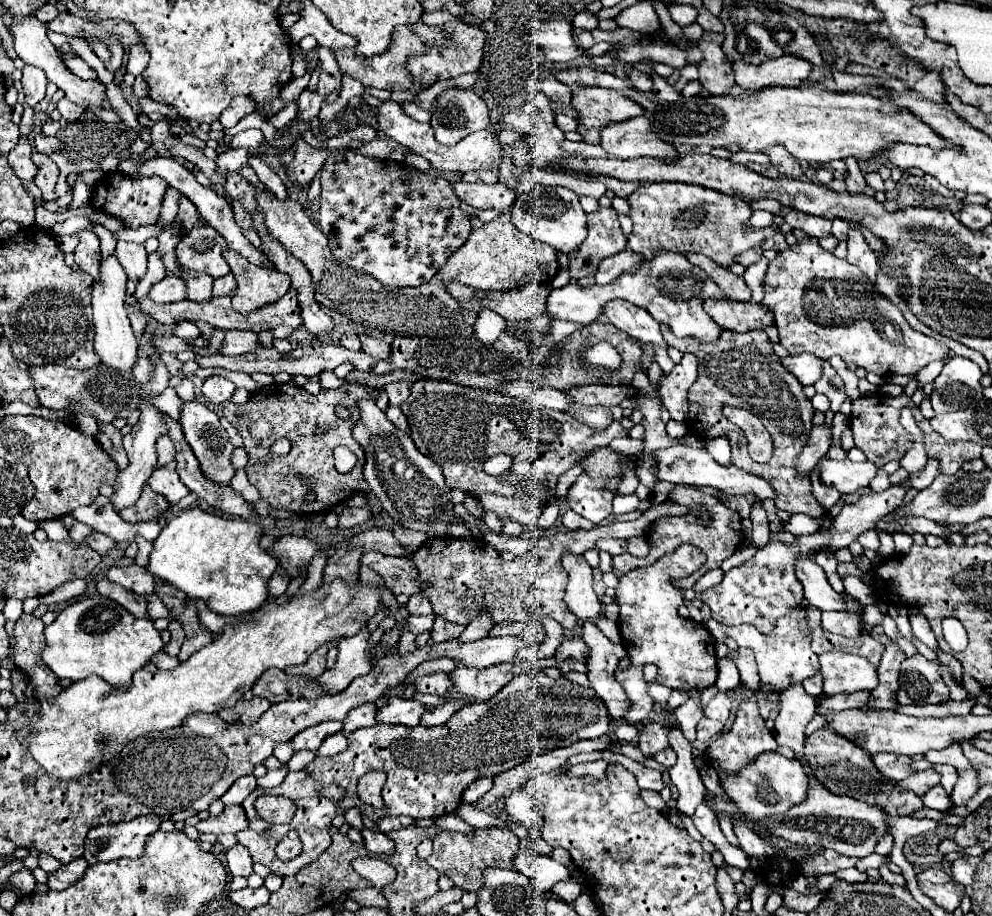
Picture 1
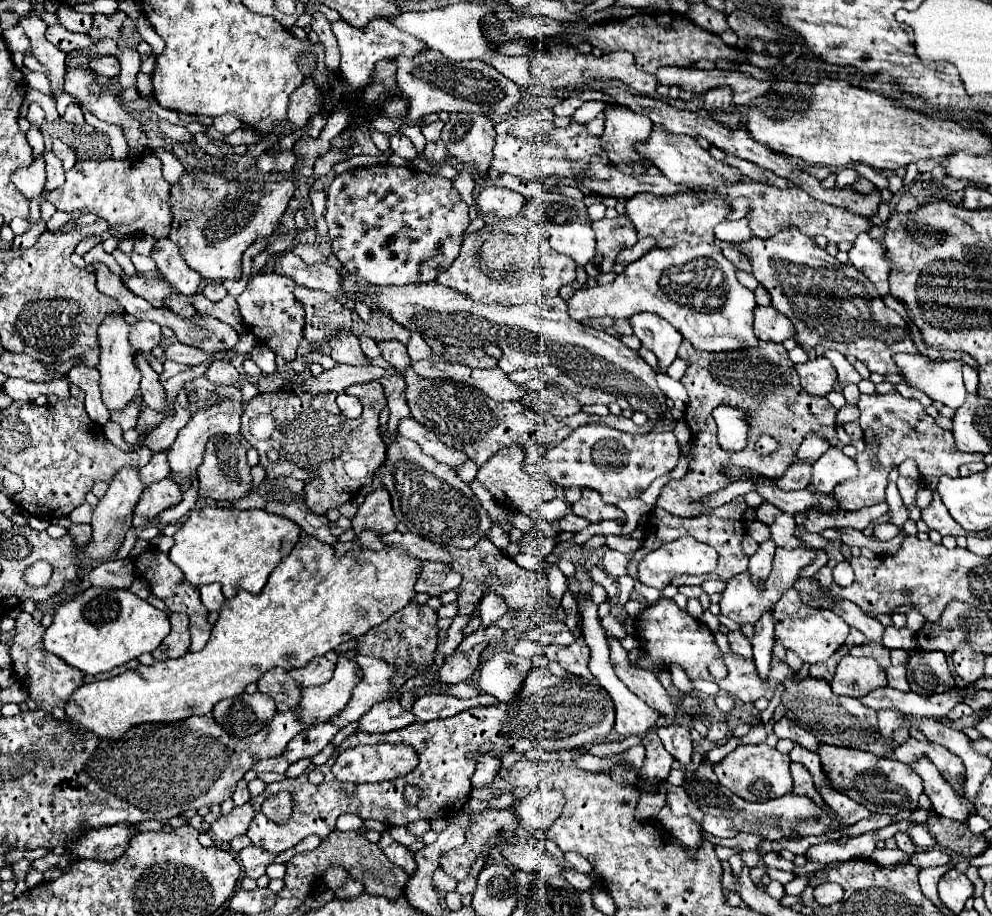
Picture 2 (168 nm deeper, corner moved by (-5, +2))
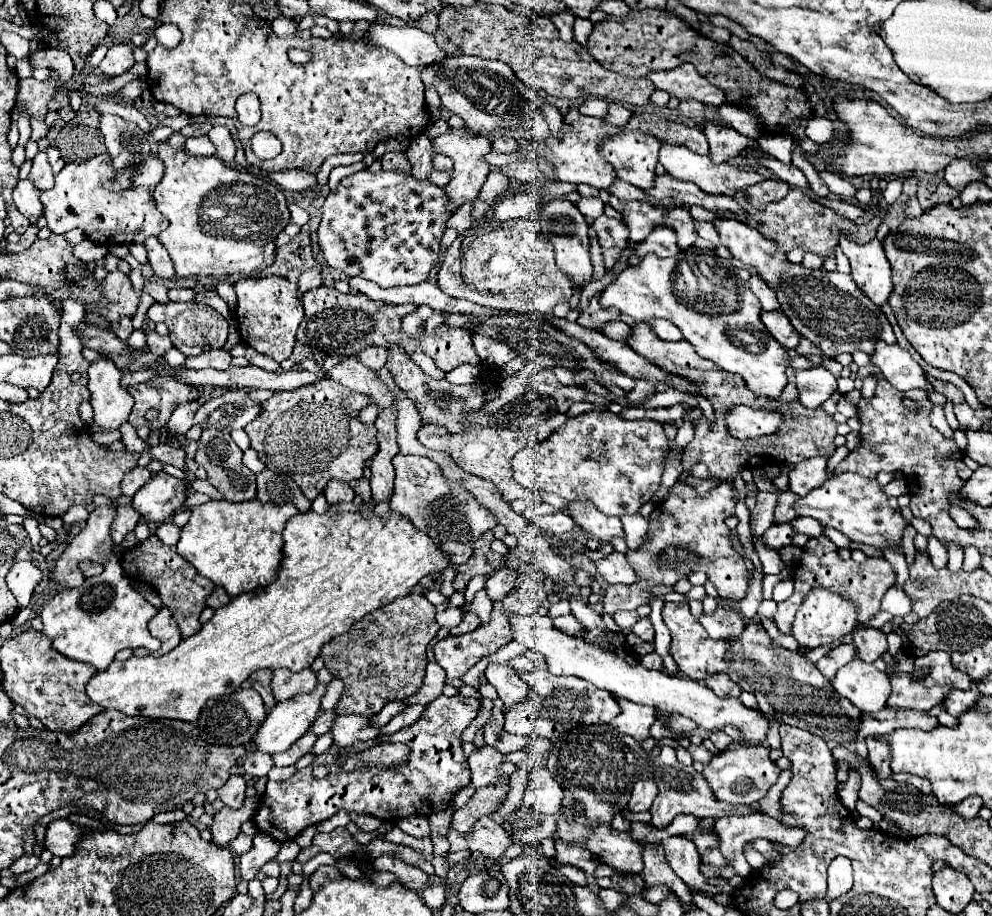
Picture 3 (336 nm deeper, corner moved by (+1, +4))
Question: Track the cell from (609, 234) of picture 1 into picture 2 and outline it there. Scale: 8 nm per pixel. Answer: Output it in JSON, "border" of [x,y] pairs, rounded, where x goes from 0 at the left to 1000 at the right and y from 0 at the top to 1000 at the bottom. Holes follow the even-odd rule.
{"border":[[[629,235],[621,239],[599,241],[597,250],[601,254],[601,281],[589,294],[593,302],[603,302],[605,298],[615,298],[621,287],[621,278],[627,272],[637,270],[643,259],[637,241],[633,241]]]}

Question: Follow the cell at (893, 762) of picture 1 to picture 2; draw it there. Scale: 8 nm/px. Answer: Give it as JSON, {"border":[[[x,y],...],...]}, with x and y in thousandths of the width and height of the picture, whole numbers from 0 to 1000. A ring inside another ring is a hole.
{"border":[[[923,831],[917,835],[931,853],[931,866],[940,874],[940,883],[950,890],[958,892],[962,896],[976,896],[978,890],[984,888],[984,881],[974,870],[964,870],[962,861],[952,853],[948,842],[938,831]]]}

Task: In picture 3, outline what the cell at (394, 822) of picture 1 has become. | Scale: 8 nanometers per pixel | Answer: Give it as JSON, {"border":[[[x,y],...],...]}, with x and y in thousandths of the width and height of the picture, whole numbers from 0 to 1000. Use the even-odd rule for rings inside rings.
{"border":[[[415,890],[409,894],[400,897],[400,903],[415,914],[429,914],[433,912],[433,903],[431,903],[431,894],[423,892],[423,890]]]}

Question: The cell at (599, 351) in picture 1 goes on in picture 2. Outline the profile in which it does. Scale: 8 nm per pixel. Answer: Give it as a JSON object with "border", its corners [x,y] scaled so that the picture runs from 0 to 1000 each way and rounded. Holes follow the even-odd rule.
{"border":[[[349,298],[347,311],[351,316],[365,318],[361,326],[367,329],[371,335],[383,335],[391,340],[397,350],[401,350],[409,359],[421,361],[427,368],[442,368],[448,372],[448,377],[504,377],[504,381],[508,383],[508,394],[504,396],[504,403],[508,407],[560,398],[567,403],[567,407],[571,407],[585,420],[593,420],[617,429],[621,433],[631,433],[637,449],[649,449],[651,453],[671,451],[671,431],[661,418],[661,405],[641,383],[633,381],[623,368],[577,350],[573,346],[571,331],[565,322],[546,331],[508,335],[474,329],[472,324],[464,324],[464,320],[456,320],[456,316],[448,316],[448,311],[442,309],[375,313]]]}

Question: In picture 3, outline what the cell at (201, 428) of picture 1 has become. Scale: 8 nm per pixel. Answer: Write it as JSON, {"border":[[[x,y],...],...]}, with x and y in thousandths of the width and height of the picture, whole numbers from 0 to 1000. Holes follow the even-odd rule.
{"border":[[[206,468],[196,503],[208,512],[210,525],[226,540],[230,547],[252,547],[258,543],[258,519],[244,505],[244,492],[234,481],[232,473],[223,468]]]}

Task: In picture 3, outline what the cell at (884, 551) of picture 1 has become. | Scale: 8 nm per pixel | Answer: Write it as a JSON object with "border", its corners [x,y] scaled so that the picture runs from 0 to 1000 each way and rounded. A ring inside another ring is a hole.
{"border":[[[802,564],[798,569],[802,582],[813,582],[815,586],[823,586],[823,584],[829,584],[831,582],[831,575],[823,569],[823,567],[808,567],[808,564]]]}

